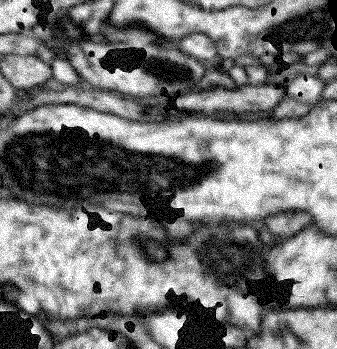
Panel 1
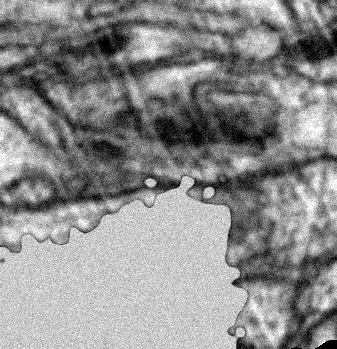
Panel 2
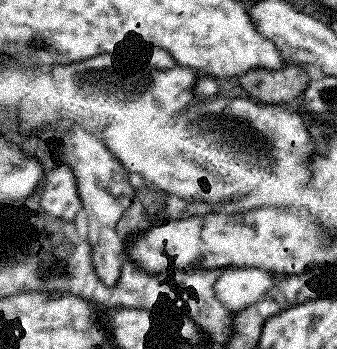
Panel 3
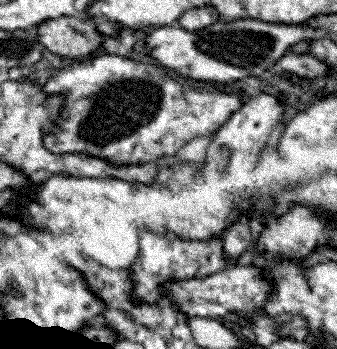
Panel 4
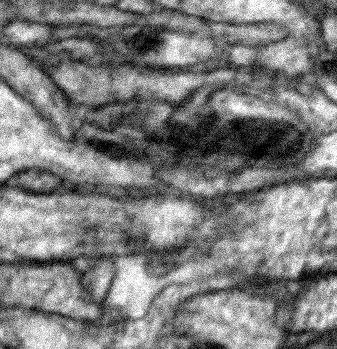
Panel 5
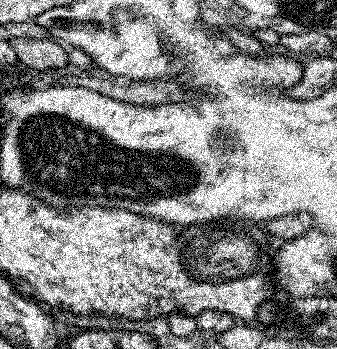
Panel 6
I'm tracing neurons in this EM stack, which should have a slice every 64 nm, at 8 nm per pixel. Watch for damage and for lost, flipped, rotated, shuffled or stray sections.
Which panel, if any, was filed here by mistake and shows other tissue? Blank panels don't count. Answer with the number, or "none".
none

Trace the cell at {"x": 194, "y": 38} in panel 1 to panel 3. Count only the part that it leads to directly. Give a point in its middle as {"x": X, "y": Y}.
{"x": 159, "y": 60}

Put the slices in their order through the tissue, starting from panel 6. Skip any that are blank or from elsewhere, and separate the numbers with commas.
6, 1, 5, 2, 4, 3

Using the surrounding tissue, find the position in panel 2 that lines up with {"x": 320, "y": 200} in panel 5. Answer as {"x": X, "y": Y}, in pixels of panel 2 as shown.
{"x": 313, "y": 188}

